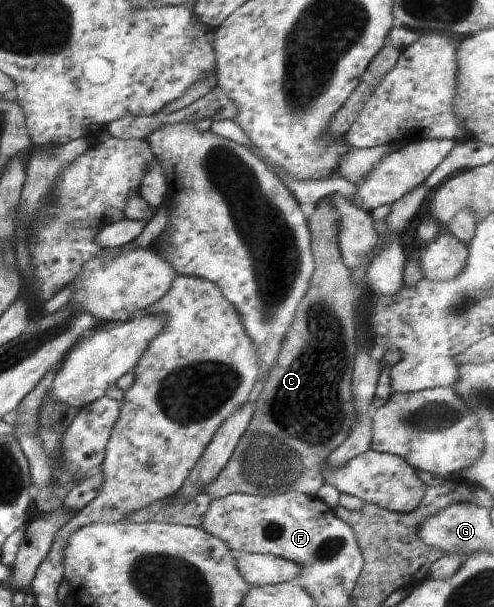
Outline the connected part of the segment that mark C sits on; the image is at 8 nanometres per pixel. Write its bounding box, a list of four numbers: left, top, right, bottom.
[205,197,361,498]

